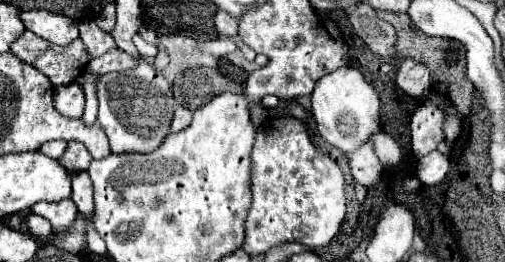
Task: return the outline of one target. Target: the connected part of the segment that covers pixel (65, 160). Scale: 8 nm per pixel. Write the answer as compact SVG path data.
M69 142L65 154L59 158L59 162L69 170L69 172L77 172L77 170L87 170L91 164L91 154L89 150L81 144L81 142Z

